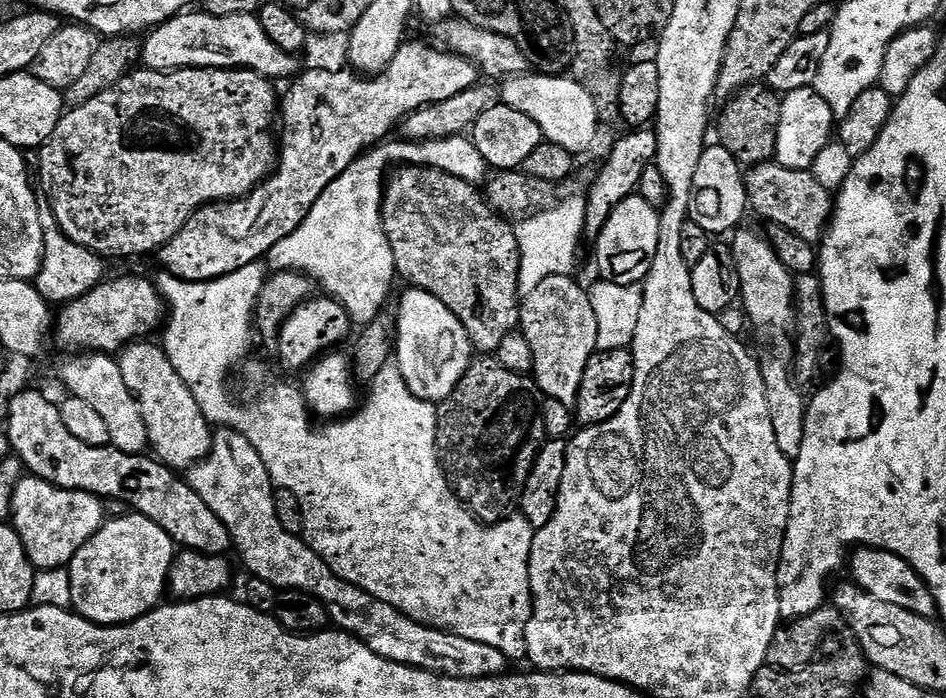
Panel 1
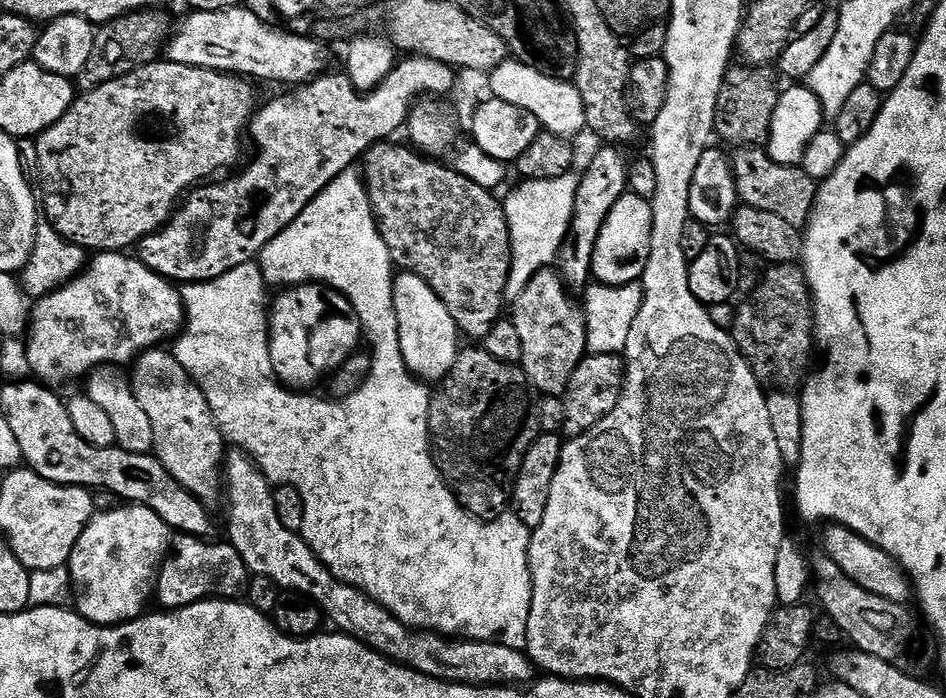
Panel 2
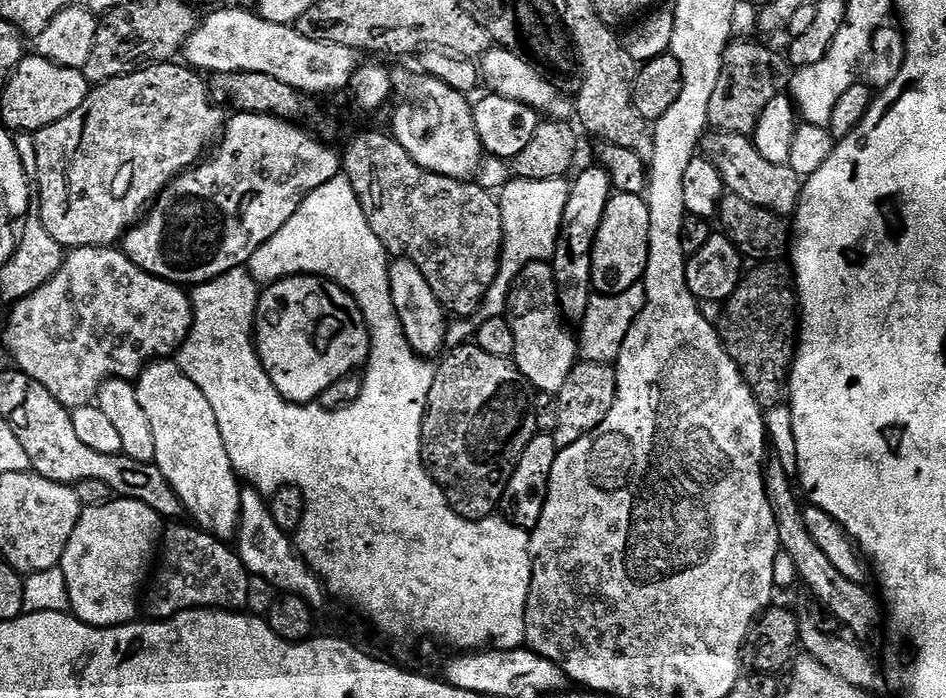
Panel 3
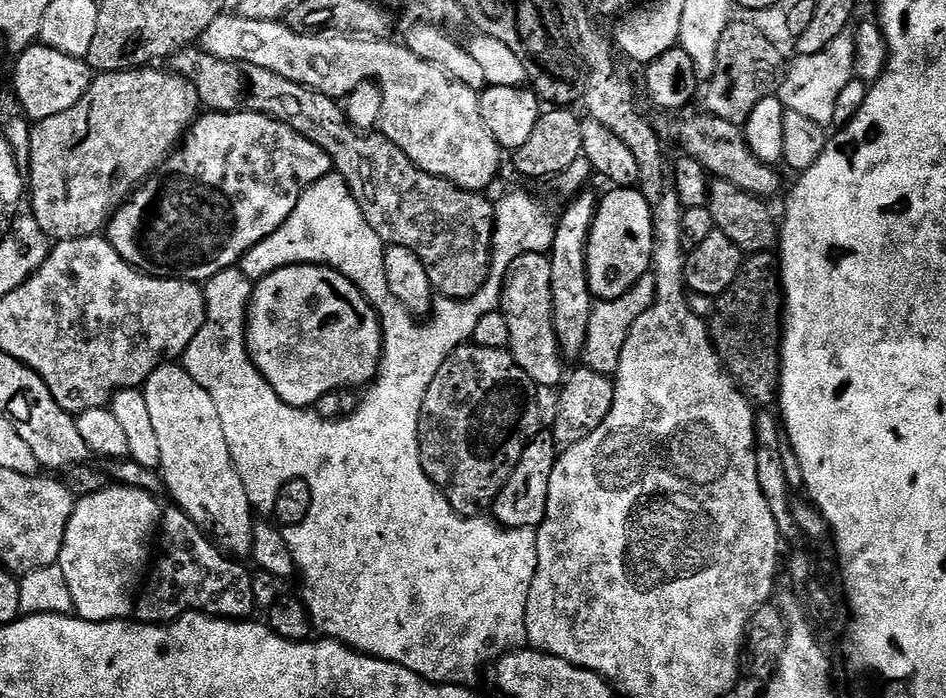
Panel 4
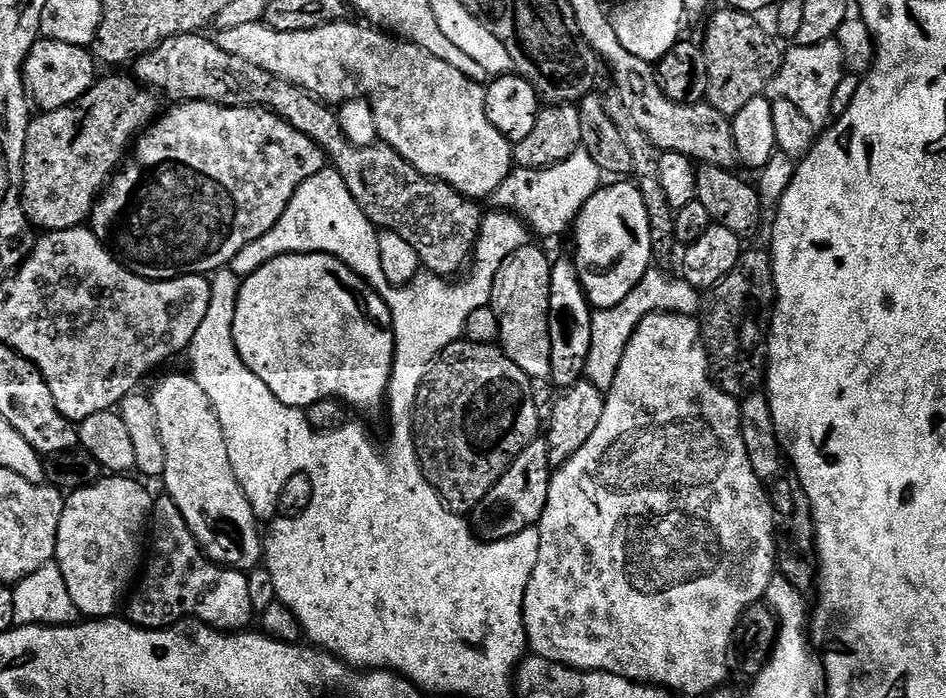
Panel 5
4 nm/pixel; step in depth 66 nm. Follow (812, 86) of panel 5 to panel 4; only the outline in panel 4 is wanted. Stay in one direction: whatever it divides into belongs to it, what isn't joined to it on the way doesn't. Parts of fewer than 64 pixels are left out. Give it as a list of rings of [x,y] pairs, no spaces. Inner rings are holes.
[[[845,34],[834,38],[834,42],[830,42],[826,50],[818,50],[818,54],[796,56],[793,64],[791,61],[787,65],[784,79],[778,85],[778,95],[785,109],[803,114],[804,117],[810,118],[810,122],[831,125],[838,94],[845,88],[846,82],[854,79],[855,45],[855,39]]]

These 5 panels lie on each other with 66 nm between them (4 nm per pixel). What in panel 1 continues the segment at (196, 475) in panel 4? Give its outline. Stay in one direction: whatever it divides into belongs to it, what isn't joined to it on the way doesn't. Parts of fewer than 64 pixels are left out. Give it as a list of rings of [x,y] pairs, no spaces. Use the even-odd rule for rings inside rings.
[[[152,342],[129,344],[119,353],[122,378],[126,378],[126,386],[130,386],[130,394],[134,394],[134,398],[142,410],[142,418],[146,418],[146,434],[155,459],[166,468],[187,470],[193,464],[199,464],[208,457],[208,452],[212,449],[214,428],[202,414],[198,402],[194,402],[194,394],[190,394],[190,386],[186,386],[186,382],[182,382],[182,378],[178,378],[178,370],[174,370],[174,366],[170,366],[170,358],[165,354],[163,347],[159,343],[148,343]]]

